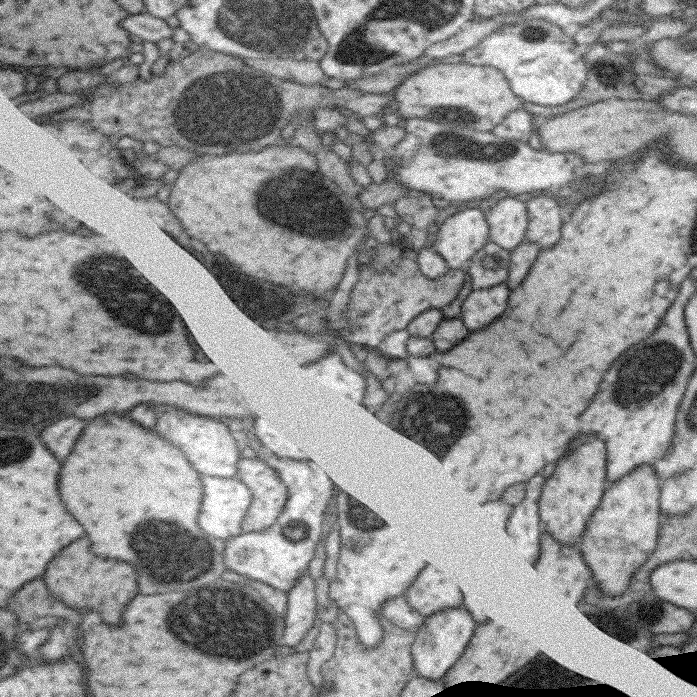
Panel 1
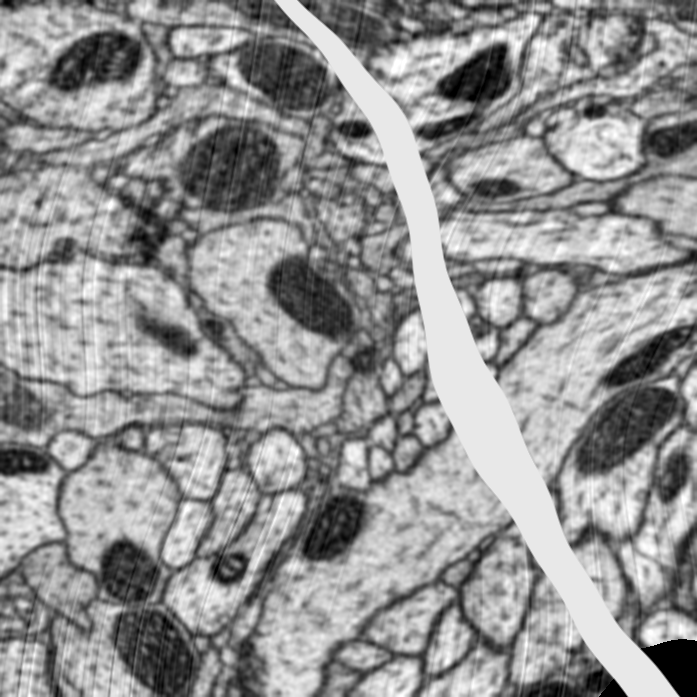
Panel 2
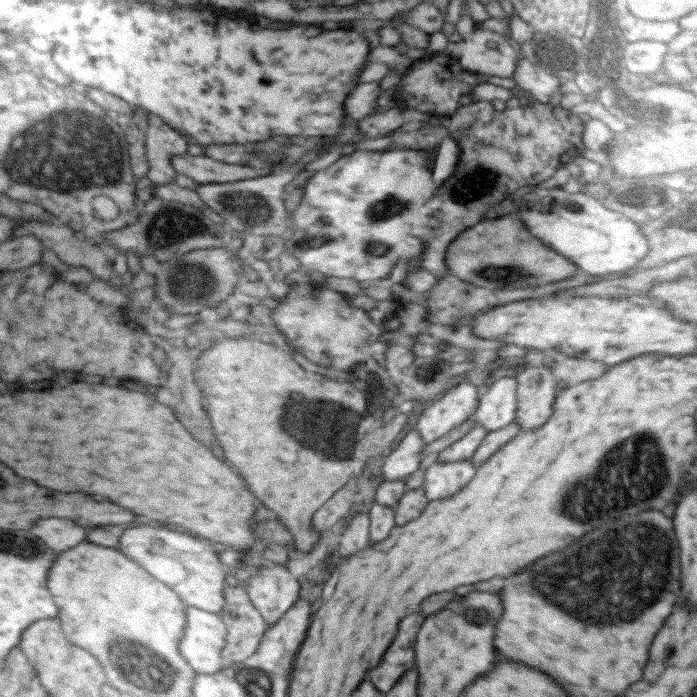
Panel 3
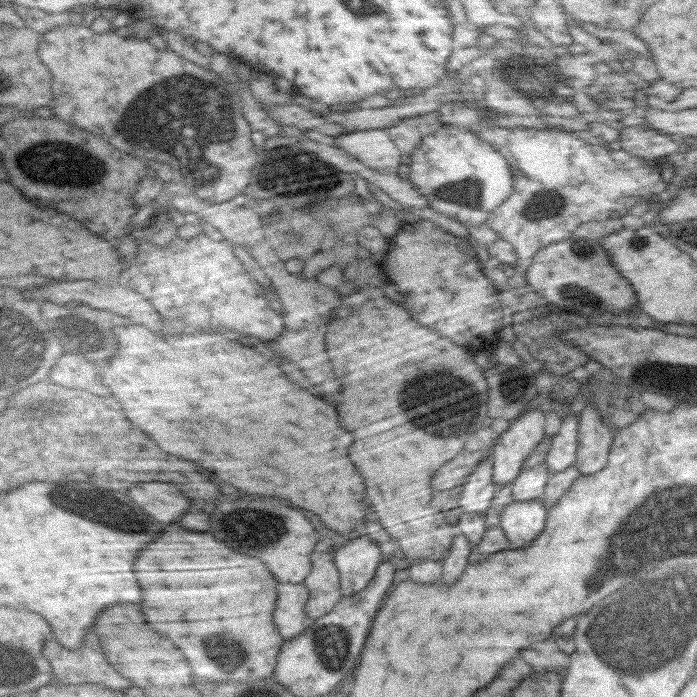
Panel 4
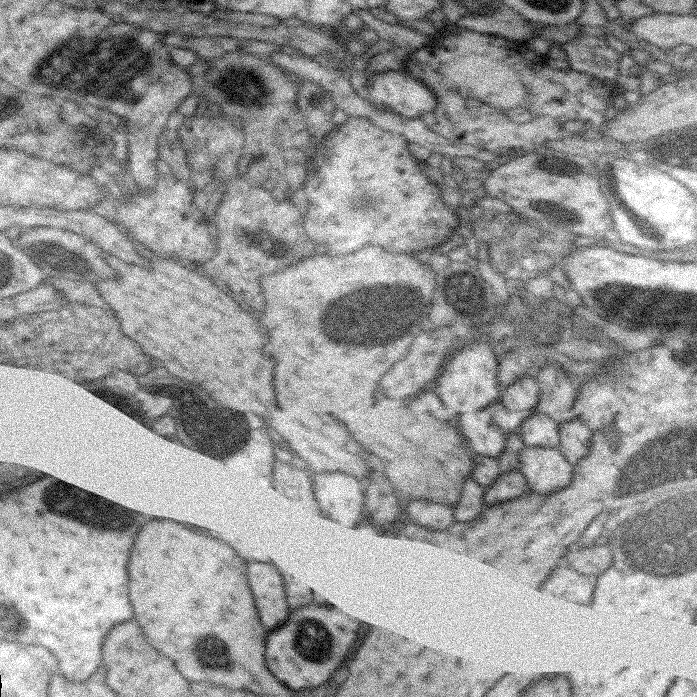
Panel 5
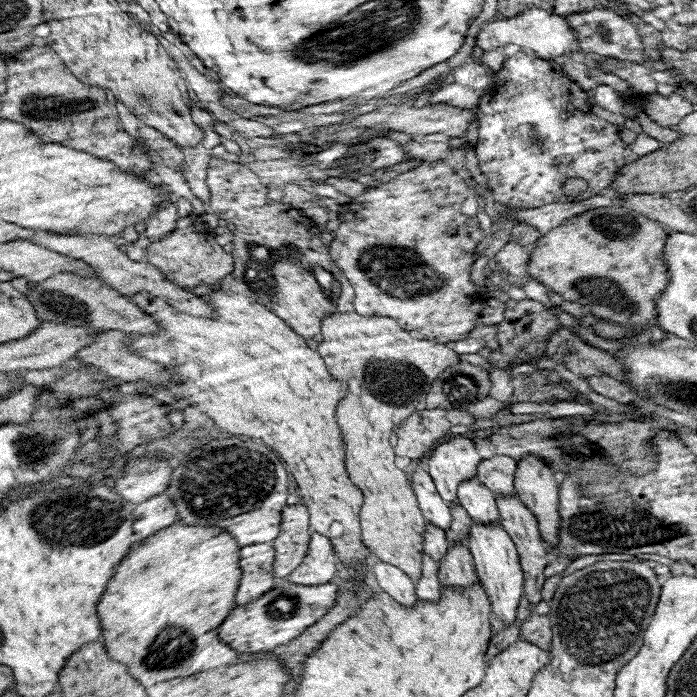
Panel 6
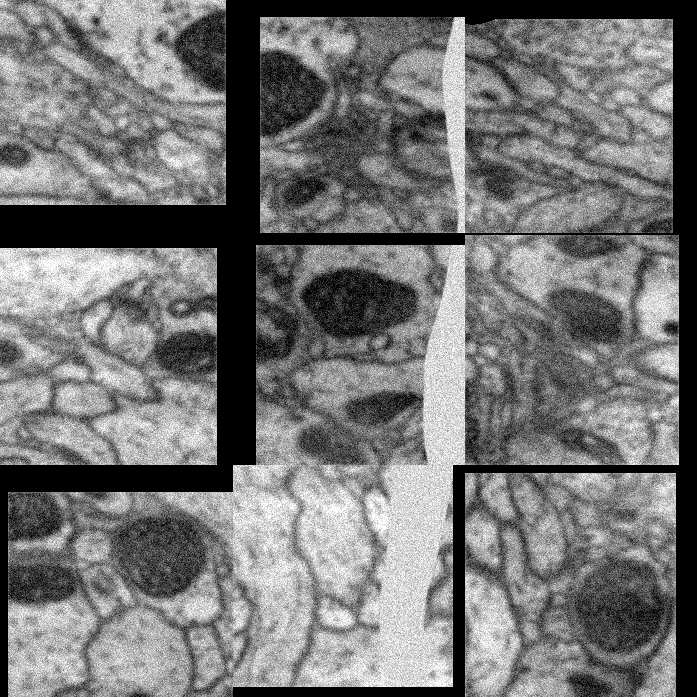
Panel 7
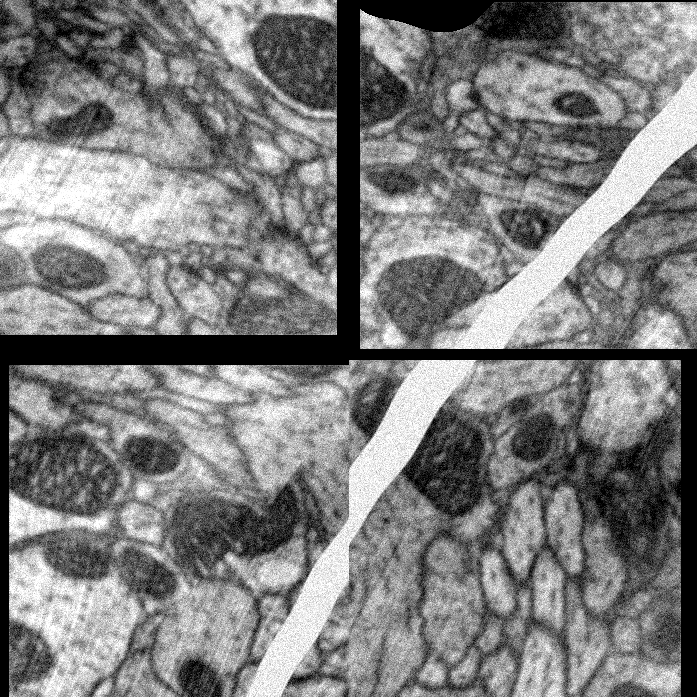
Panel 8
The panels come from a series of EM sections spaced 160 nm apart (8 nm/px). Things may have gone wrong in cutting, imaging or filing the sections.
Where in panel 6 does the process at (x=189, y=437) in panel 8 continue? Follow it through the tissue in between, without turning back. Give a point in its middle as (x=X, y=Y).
(x=109, y=352)

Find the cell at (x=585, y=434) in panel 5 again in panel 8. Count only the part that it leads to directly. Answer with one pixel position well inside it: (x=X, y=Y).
(x=587, y=642)

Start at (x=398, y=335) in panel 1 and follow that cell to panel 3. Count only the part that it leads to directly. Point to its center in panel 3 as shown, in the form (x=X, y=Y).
(x=354, y=537)

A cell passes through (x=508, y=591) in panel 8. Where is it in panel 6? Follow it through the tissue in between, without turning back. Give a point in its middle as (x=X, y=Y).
(x=432, y=508)

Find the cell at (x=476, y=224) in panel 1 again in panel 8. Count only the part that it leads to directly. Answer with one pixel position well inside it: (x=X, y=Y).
(x=524, y=531)

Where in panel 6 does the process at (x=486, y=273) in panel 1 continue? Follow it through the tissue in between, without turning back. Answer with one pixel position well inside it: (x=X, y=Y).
(x=479, y=502)

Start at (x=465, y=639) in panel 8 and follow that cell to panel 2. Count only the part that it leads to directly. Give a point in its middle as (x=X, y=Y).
(x=262, y=280)

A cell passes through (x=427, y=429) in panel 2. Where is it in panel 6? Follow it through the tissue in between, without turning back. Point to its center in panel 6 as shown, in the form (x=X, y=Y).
(x=497, y=563)

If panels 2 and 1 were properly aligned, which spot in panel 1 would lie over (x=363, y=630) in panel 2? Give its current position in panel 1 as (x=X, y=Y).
(x=416, y=596)

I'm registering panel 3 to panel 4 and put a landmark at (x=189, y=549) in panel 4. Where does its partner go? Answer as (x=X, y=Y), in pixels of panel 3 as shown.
(x=98, y=573)

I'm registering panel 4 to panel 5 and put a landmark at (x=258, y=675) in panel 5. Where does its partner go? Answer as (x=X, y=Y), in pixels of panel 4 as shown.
(x=276, y=691)

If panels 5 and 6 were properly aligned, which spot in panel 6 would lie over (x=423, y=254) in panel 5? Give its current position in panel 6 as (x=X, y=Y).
(x=429, y=339)

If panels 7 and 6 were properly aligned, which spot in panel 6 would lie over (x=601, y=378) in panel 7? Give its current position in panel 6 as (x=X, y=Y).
(x=635, y=394)

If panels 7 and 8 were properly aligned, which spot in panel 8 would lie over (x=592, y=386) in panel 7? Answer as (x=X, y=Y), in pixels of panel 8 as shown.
(x=669, y=389)

